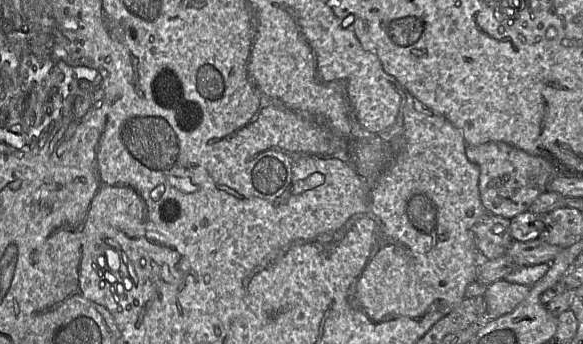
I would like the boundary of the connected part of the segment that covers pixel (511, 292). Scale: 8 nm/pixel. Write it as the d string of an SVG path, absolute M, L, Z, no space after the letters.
M504 279L490 284L484 294L489 319L497 319L514 311L528 296L530 288Z

